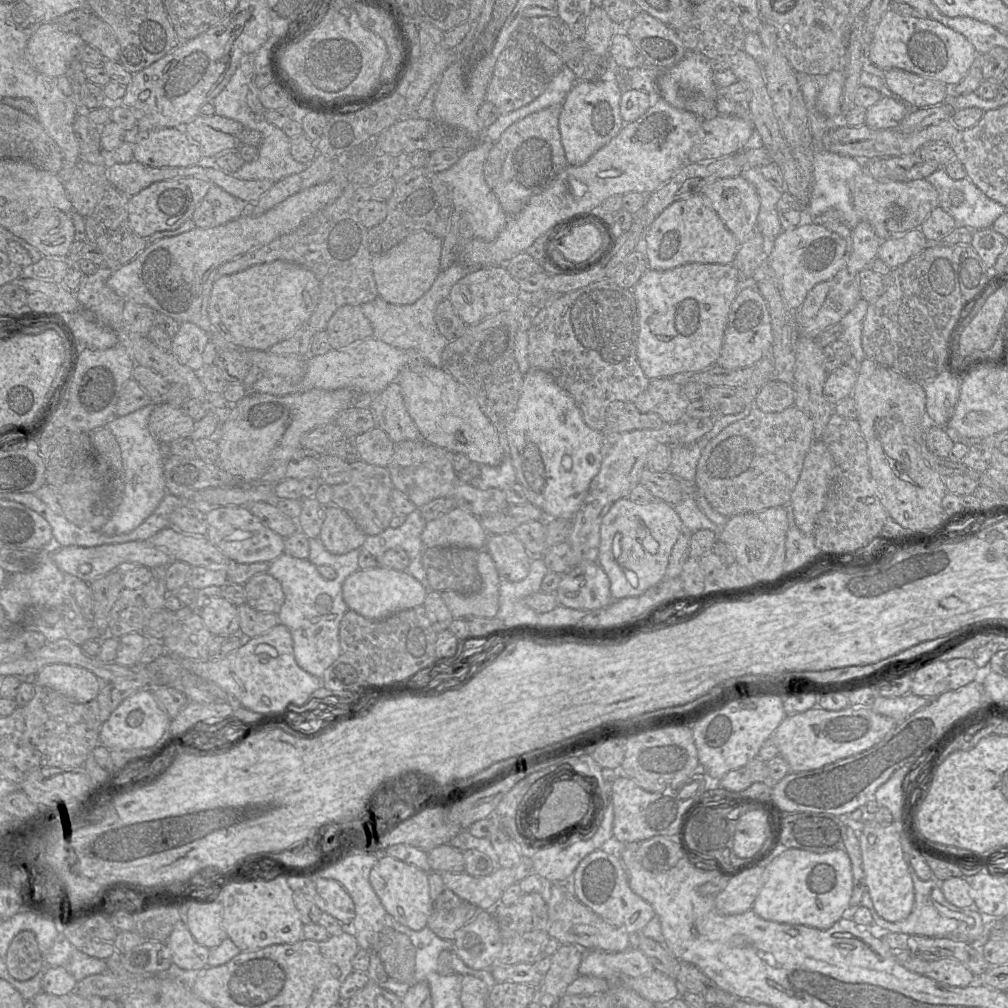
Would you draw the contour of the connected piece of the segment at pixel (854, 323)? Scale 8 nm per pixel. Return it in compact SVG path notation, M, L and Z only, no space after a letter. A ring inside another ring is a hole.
M861 298L839 322L843 328L840 339L850 346L852 363L855 365L860 364L866 356L862 347L862 329L868 306L869 303Z

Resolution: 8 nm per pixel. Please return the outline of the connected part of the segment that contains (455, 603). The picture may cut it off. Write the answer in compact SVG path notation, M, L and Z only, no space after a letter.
M485 549L479 551L477 568L482 579L482 588L478 593L461 595L454 591L441 592L441 597L454 619L495 618L498 613L500 575Z

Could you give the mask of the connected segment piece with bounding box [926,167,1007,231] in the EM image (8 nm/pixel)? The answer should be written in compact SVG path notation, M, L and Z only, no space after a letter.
M944 167L934 171L926 179L939 194L939 206L955 219L957 226L965 226L972 231L990 228L1007 211L969 178L954 180Z

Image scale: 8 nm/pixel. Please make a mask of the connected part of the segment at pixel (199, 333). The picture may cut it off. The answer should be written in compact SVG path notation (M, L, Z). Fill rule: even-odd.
M184 322L172 338L170 351L180 363L200 373L204 368L203 351L210 339L210 335L194 323Z

